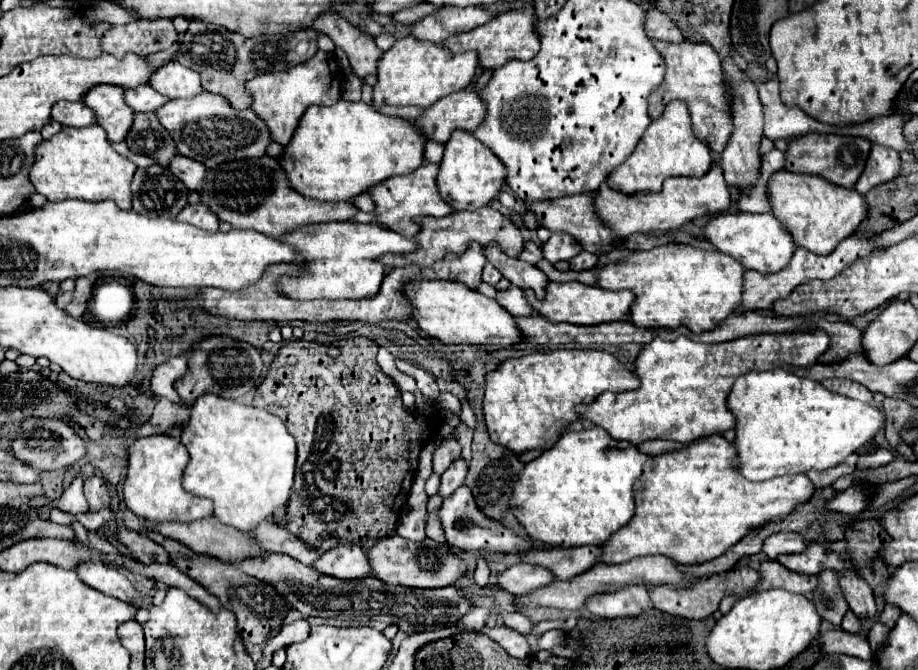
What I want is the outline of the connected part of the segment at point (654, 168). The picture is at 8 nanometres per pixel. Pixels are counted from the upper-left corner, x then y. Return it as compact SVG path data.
M671 100L665 106L661 118L653 120L651 126L645 130L643 138L635 146L633 154L611 172L607 178L609 188L619 190L623 194L645 194L645 192L659 192L661 184L669 176L703 176L713 164L711 150L693 134L691 128L691 114L687 104L681 100Z

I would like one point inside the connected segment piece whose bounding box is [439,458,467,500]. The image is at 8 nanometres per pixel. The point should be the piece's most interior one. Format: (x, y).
(455, 476)

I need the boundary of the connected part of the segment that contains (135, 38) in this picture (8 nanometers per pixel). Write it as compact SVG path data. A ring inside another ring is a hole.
M135 20L125 26L115 26L105 32L101 48L107 54L121 58L125 52L149 56L159 50L167 50L177 40L177 32L171 20Z

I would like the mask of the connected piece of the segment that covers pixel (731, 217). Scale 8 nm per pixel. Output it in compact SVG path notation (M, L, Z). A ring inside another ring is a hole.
M735 212L735 214L719 214L713 218L705 228L703 228L707 240L715 244L715 248L723 254L729 254L737 262L743 264L747 270L757 270L761 274L771 274L783 270L793 252L795 252L795 240L791 240L791 234L779 224L779 220L773 214L745 214L745 212Z

